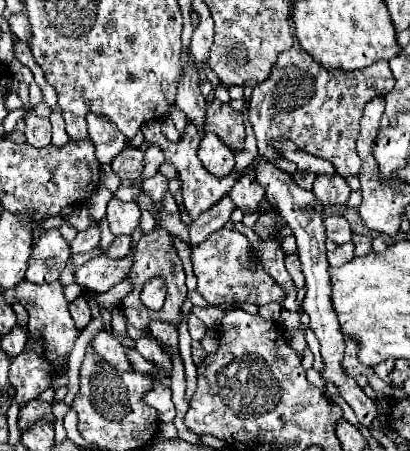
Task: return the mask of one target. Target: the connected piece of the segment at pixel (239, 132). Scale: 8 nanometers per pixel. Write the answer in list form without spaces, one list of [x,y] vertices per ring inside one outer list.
[[[218,99],[206,101],[206,131],[216,133],[220,141],[226,143],[234,153],[240,153],[244,147],[246,133],[242,113],[220,103]]]

